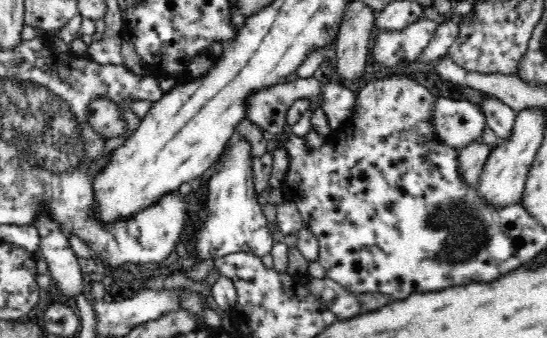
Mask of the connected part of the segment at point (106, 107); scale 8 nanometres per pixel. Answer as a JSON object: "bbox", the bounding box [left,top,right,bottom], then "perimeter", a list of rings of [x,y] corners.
{"bbox":[86,100,125,138],"perimeter":[[[91,100],[86,110],[91,128],[95,129],[98,134],[103,134],[105,138],[125,134],[123,110],[113,100]]]}

